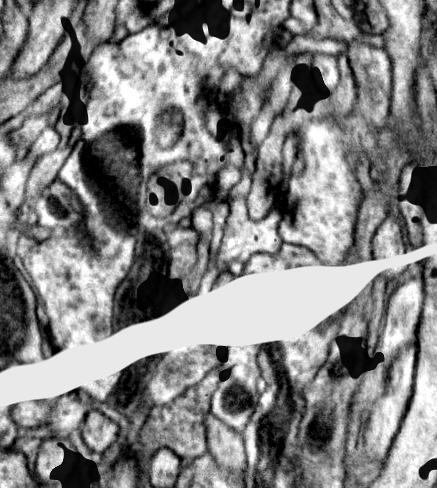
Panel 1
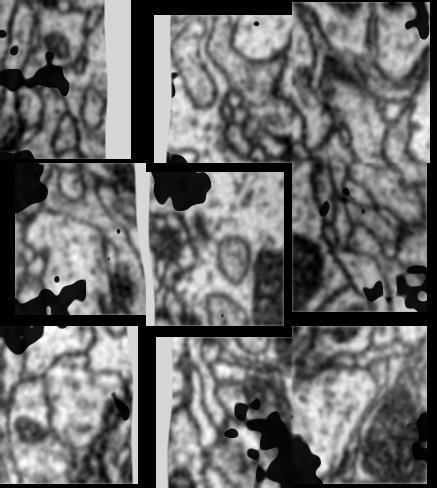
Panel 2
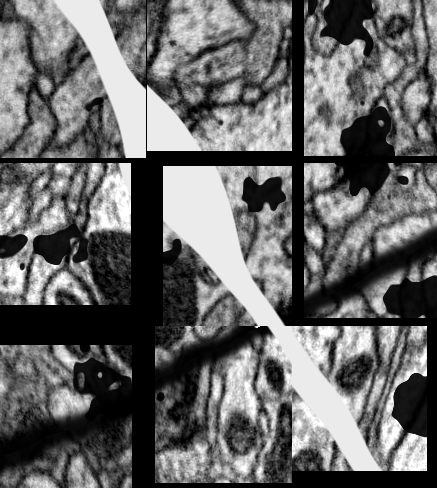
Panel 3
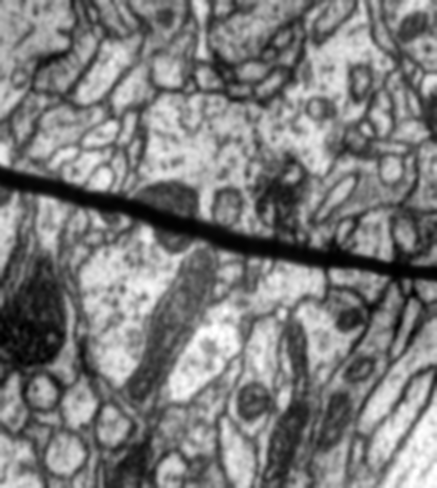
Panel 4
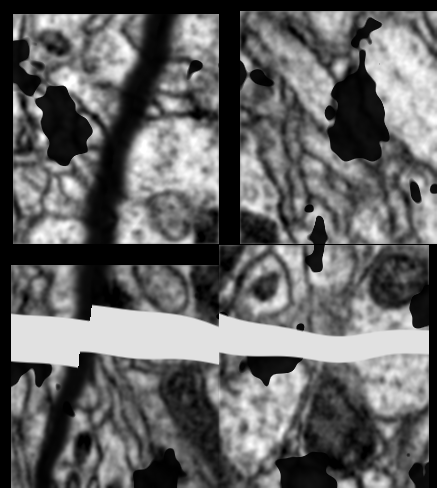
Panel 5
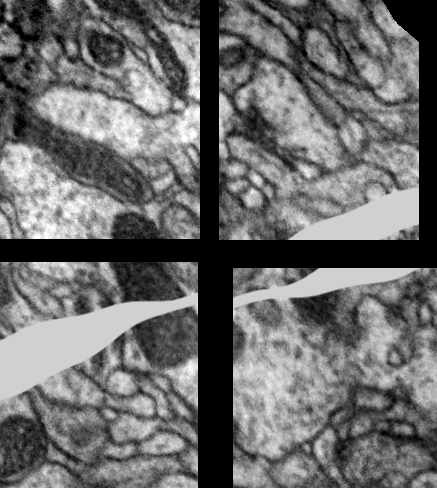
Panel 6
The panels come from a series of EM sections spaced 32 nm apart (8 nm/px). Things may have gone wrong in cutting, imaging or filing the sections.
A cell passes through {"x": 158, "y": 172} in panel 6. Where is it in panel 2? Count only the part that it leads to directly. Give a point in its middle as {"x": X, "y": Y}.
{"x": 232, "y": 395}

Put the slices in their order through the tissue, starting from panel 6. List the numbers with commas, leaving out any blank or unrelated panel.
6, 4, 1, 2, 5, 3

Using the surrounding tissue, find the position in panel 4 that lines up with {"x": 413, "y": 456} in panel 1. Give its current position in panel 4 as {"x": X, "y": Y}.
{"x": 417, "y": 459}

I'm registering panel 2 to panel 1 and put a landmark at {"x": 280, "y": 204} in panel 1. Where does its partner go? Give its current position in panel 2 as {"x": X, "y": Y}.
{"x": 118, "y": 304}

